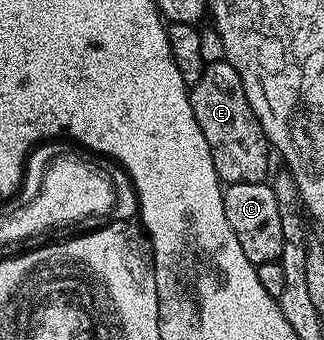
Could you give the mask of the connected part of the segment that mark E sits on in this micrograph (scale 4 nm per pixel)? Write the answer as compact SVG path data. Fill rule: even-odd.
M223 59L210 60L199 83L191 86L189 102L195 115L195 123L199 123L199 131L203 131L207 147L211 147L211 163L215 163L219 180L225 185L234 185L259 183L270 176L270 143L265 138L259 119L255 119L255 111L251 111L251 103L247 103L243 79L239 79L239 71L235 71L231 63Z

